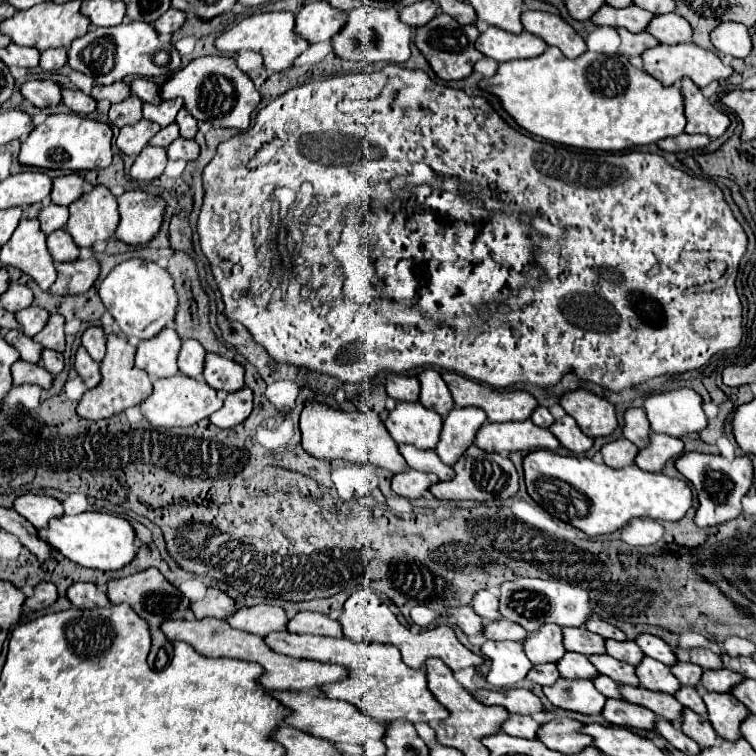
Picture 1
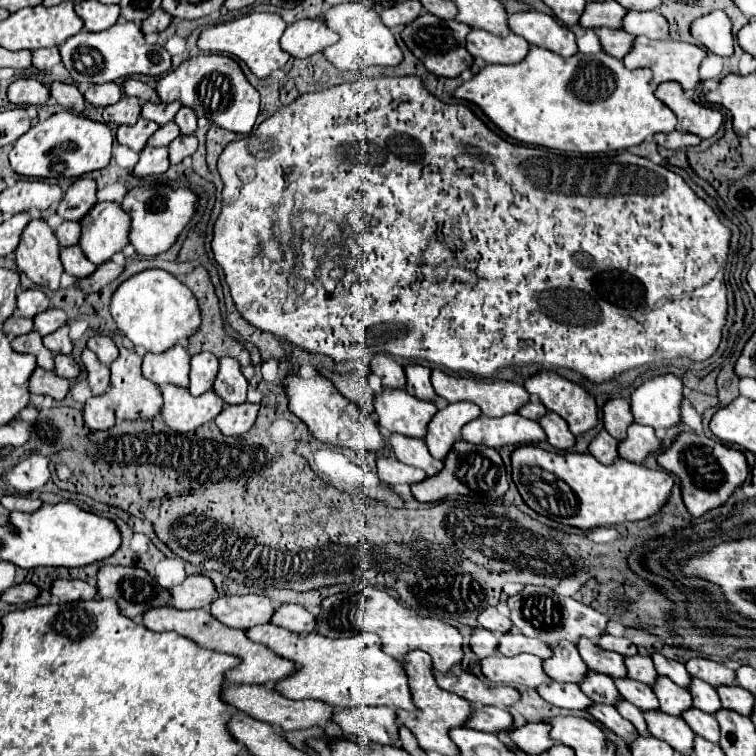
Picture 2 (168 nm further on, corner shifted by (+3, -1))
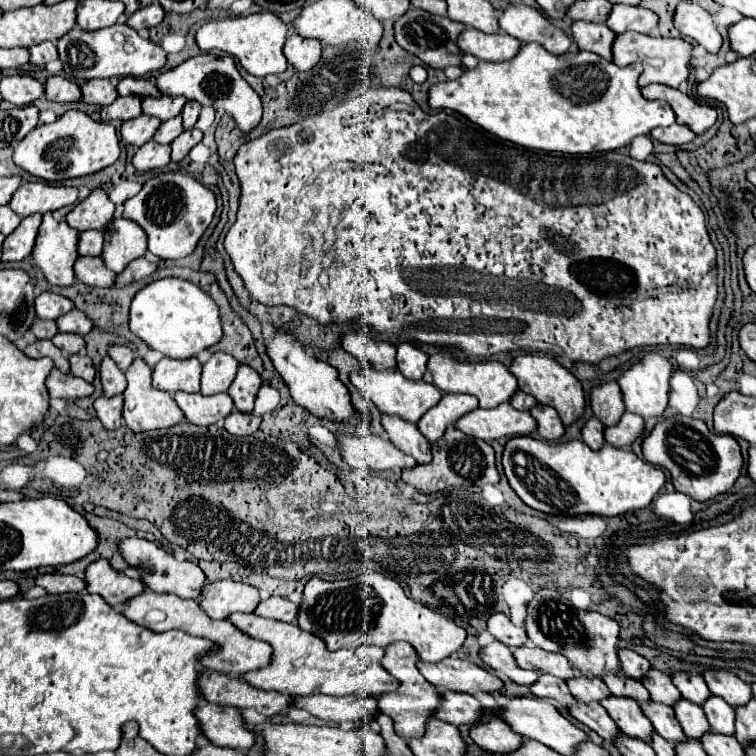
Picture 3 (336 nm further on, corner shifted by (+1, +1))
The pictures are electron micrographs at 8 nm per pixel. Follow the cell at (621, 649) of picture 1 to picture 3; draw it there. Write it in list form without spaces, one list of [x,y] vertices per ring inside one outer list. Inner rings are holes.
[[[654,668],[650,670],[650,676],[646,676],[644,686],[650,692],[654,702],[660,702],[666,706],[674,706],[682,698],[678,688],[672,684],[672,678],[662,674],[660,670],[654,670]]]

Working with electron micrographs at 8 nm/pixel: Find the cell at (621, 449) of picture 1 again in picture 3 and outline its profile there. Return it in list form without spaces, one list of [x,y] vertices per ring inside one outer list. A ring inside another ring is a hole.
[[[590,418],[586,420],[586,424],[582,426],[582,440],[592,448],[592,450],[598,450],[602,448],[604,444],[604,436],[602,436],[602,424],[596,420],[596,418]]]

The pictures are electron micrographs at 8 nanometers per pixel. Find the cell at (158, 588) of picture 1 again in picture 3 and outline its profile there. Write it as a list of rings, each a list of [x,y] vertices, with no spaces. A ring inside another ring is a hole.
[[[96,560],[86,568],[86,590],[102,596],[114,610],[122,610],[124,602],[144,590],[138,578],[116,572],[108,560]]]

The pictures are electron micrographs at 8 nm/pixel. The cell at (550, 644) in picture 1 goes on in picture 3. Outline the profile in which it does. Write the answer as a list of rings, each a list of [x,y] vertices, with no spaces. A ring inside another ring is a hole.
[[[580,676],[578,680],[568,680],[568,688],[572,696],[584,704],[602,702],[602,698],[610,698],[610,690],[602,680],[590,680],[586,676]]]

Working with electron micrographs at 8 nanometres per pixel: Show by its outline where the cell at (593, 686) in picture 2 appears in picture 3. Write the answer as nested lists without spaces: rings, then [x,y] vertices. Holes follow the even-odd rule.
[[[612,696],[610,700],[602,700],[602,706],[626,736],[644,740],[646,744],[652,742],[654,726],[650,720],[646,720],[644,712],[638,708],[638,704],[634,704],[634,700],[618,700]]]

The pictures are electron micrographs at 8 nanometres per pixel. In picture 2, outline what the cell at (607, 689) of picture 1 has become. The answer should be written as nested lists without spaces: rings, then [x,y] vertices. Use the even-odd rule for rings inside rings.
[[[620,698],[620,700],[616,702],[616,710],[618,710],[626,720],[630,720],[630,722],[636,726],[636,730],[640,730],[642,734],[646,734],[646,732],[648,732],[648,730],[646,730],[646,722],[644,722],[642,712],[640,712],[632,702],[628,702],[628,700]]]

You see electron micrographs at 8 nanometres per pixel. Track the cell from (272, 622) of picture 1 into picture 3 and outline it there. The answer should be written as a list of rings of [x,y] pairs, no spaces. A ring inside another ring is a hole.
[[[216,580],[208,582],[200,594],[200,608],[214,620],[224,620],[232,612],[254,612],[260,596],[258,590],[244,582]]]

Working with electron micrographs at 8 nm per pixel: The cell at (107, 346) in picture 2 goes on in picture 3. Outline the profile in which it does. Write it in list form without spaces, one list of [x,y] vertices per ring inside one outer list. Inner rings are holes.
[[[110,346],[110,358],[118,364],[120,370],[126,370],[134,362],[134,352],[128,346]]]

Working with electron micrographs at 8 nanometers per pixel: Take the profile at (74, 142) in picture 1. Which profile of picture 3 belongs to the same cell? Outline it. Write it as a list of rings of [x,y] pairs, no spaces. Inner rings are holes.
[[[68,110],[54,124],[42,124],[34,128],[14,148],[14,164],[18,164],[36,178],[50,182],[62,182],[68,178],[100,172],[102,168],[114,164],[118,156],[120,144],[114,126],[106,122],[94,122],[88,114],[80,110]]]

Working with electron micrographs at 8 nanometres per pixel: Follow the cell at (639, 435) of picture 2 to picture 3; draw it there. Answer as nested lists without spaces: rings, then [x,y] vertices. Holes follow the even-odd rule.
[[[624,412],[618,424],[604,428],[604,440],[616,448],[630,446],[644,430],[644,420],[638,414]]]

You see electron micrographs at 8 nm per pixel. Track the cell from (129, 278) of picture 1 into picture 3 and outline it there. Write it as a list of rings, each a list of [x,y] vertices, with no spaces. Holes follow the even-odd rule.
[[[162,278],[142,288],[130,306],[130,330],[152,350],[176,360],[194,358],[222,338],[222,322],[216,302],[196,284],[182,278]]]

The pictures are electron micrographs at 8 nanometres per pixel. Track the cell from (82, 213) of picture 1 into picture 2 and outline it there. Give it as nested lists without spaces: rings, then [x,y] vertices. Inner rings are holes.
[[[96,202],[88,210],[88,214],[80,220],[80,226],[82,226],[82,234],[80,234],[78,244],[80,244],[82,252],[86,254],[86,258],[94,264],[110,260],[110,256],[114,252],[120,252],[128,244],[130,220],[128,220],[128,214],[124,214],[122,206],[116,204],[116,202]]]

